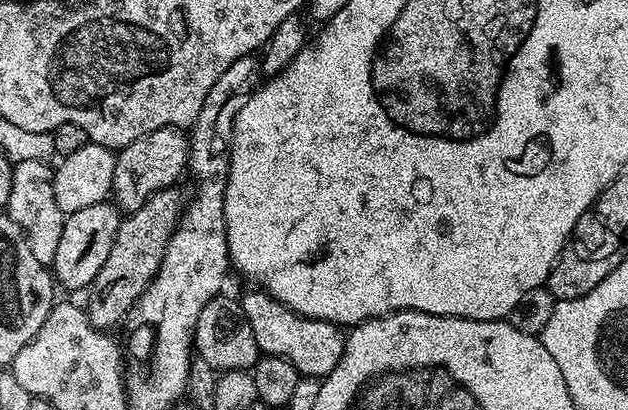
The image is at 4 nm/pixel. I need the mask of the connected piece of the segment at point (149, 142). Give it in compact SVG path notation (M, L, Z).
M162 127L158 131L150 131L150 135L142 135L142 139L134 139L134 143L124 146L116 153L114 165L114 183L110 194L117 209L125 214L142 207L153 193L173 188L180 176L185 176L188 168L188 143L190 137L183 129Z

